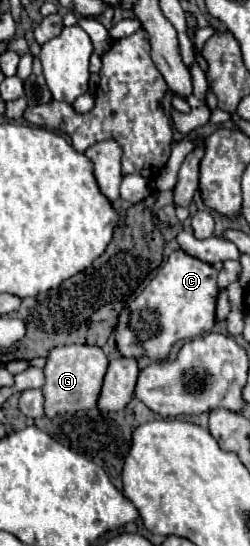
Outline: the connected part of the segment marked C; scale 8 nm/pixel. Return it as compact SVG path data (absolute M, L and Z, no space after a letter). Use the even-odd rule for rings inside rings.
M176 249L148 287L120 311L114 327L118 351L124 357L148 357L154 361L164 361L168 359L174 343L212 331L216 323L214 307L218 297L216 279L218 271L210 263Z

